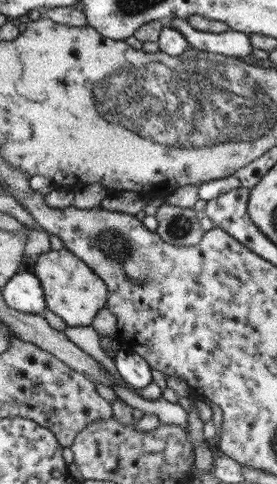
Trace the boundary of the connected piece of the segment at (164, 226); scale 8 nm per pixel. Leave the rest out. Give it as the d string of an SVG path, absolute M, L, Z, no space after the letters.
M164 203L158 207L155 218L158 220L155 232L170 245L194 246L200 243L205 234L198 222L198 214L193 208L182 209Z

